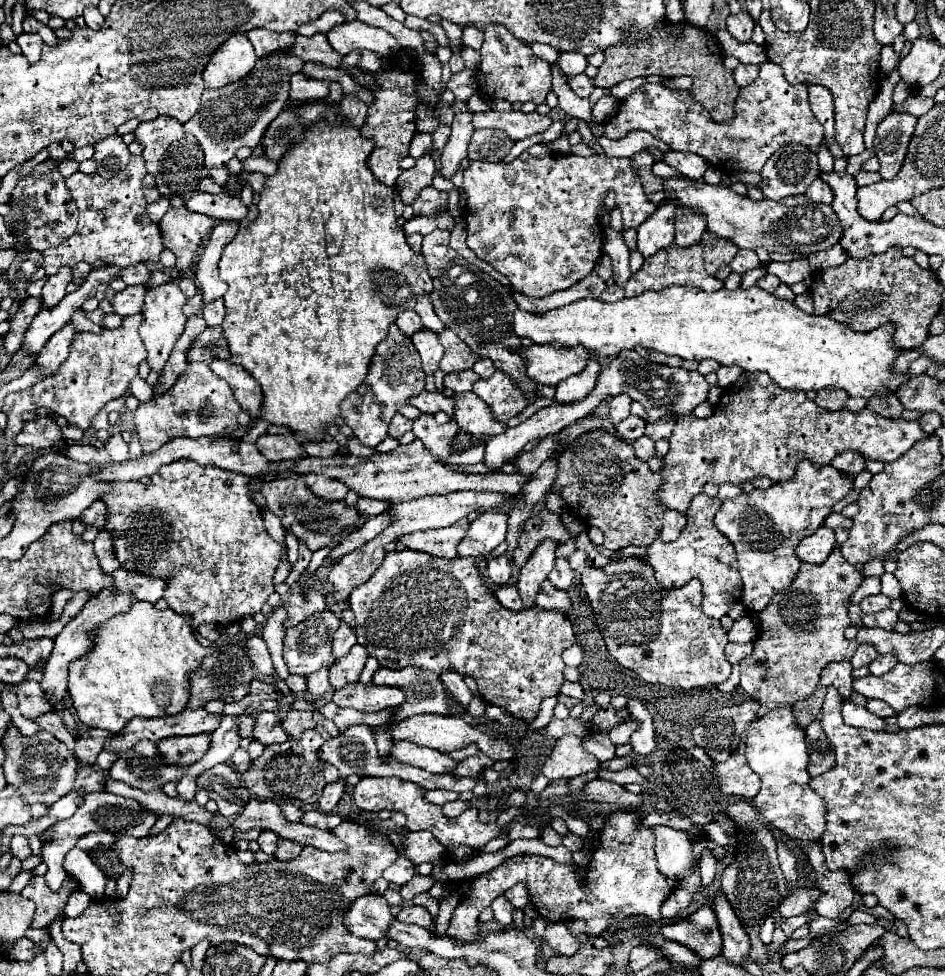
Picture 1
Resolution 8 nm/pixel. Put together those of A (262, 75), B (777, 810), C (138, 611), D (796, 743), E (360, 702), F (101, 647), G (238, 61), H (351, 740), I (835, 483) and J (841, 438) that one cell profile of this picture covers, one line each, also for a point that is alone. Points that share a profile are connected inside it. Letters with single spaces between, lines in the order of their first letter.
A
B D
C F
E
G
H
I
J

